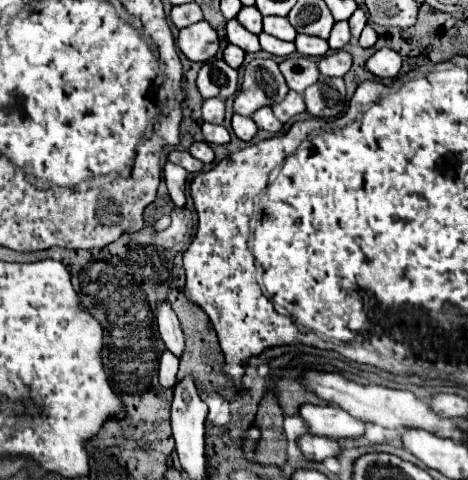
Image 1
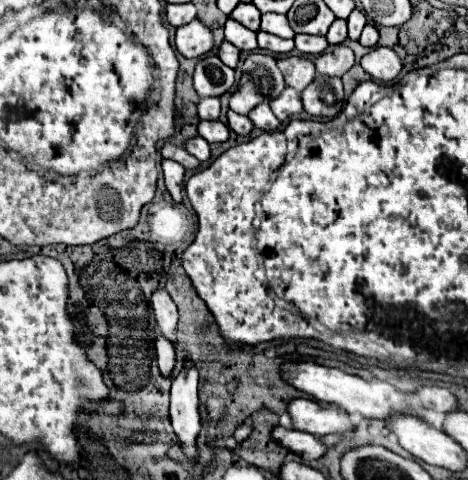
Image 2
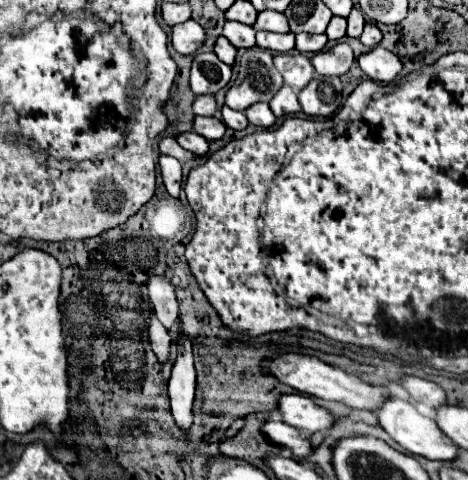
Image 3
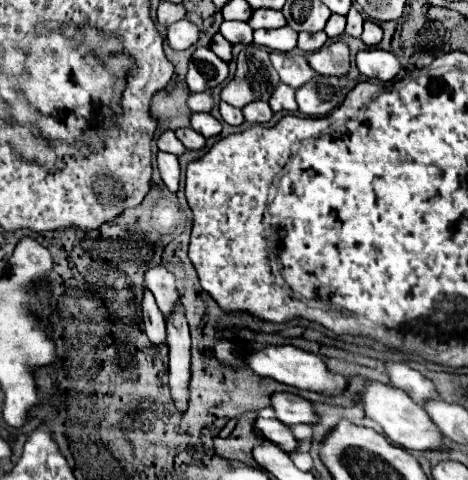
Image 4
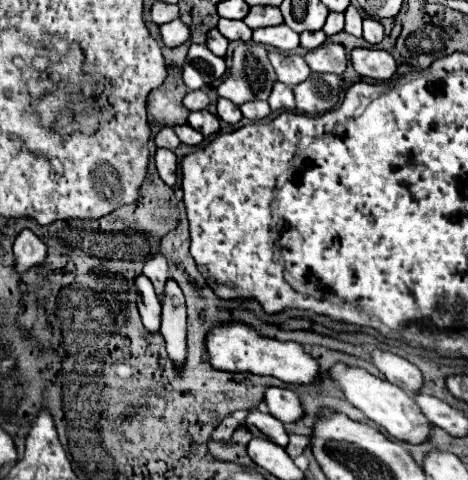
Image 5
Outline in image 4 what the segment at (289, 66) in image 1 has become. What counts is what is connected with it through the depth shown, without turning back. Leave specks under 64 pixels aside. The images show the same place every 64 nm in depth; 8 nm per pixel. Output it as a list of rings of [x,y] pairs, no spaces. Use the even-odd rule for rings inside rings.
[[[272,52],[270,60],[280,74],[280,80],[294,90],[304,86],[316,72],[312,72],[312,66],[306,62],[306,58],[300,52]]]

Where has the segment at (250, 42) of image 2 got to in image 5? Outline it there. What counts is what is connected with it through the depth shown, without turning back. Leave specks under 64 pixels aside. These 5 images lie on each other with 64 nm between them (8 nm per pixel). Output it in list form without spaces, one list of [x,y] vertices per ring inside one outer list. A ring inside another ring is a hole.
[[[220,18],[218,22],[218,30],[224,38],[228,40],[242,40],[242,42],[248,42],[252,38],[252,30],[242,22],[242,20],[226,20],[226,18]]]

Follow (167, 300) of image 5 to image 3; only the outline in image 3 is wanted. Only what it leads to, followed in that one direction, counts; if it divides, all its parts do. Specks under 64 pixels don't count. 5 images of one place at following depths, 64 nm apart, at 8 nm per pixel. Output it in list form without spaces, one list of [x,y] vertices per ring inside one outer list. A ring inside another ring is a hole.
[[[180,336],[178,358],[172,368],[168,394],[170,394],[170,404],[172,404],[170,412],[174,416],[176,426],[184,434],[188,434],[190,426],[194,424],[194,418],[192,418],[194,392],[196,392],[196,370],[192,362],[192,348],[190,348],[190,340]]]

